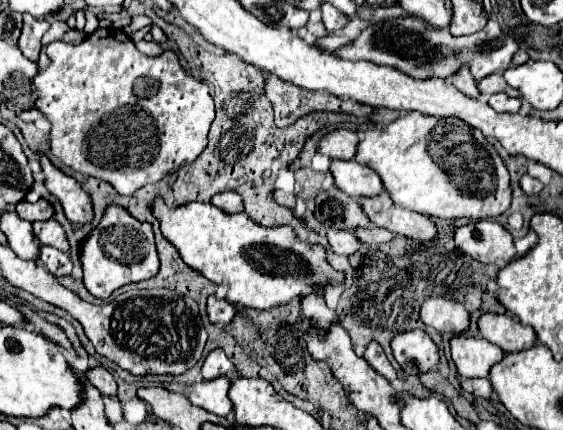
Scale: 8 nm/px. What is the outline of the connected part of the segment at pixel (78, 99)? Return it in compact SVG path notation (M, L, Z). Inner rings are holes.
M97 28L93 34L85 36L85 40L81 44L67 44L67 42L51 42L45 46L45 52L49 56L49 66L41 72L37 72L37 76L33 78L35 86L37 86L37 102L35 102L35 108L41 110L45 114L45 118L51 122L51 132L49 132L49 144L51 144L51 152L69 168L73 168L75 172L81 172L85 176L95 176L95 178L101 178L105 182L109 182L119 194L123 196L131 196L133 192L137 192L139 188L147 186L147 184L153 184L153 182L159 182L161 178L165 178L167 174L175 172L179 166L183 164L191 164L207 146L207 132L211 128L211 122L215 118L215 110L213 110L213 98L209 94L209 88L205 82L193 78L191 74L187 74L181 64L179 64L179 58L175 52L167 50L163 52L161 56L145 56L141 54L133 40L123 32L123 30L117 30L117 28Z

